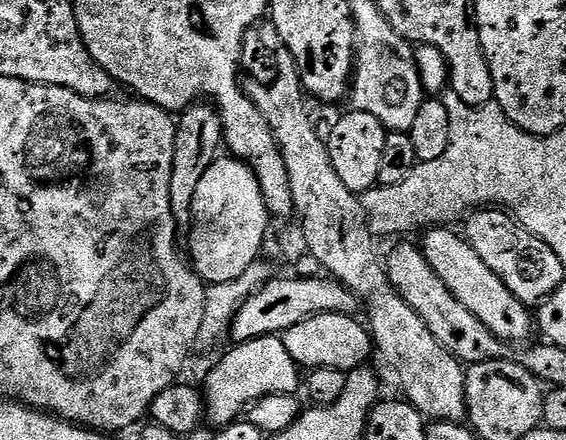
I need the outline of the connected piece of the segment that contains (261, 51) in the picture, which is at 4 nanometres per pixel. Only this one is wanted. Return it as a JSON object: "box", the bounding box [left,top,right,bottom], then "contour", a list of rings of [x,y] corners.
{"box":[243,21,469,423],"contour":[[[265,21],[253,28],[247,36],[243,54],[243,71],[249,76],[244,76],[243,90],[249,100],[263,113],[273,135],[277,138],[277,149],[280,162],[283,164],[287,176],[287,188],[293,198],[293,207],[301,218],[301,231],[305,234],[305,243],[308,254],[313,255],[321,262],[322,268],[331,270],[332,278],[338,279],[344,287],[348,287],[358,300],[363,304],[363,315],[367,320],[367,330],[373,336],[373,346],[376,354],[382,355],[393,366],[395,374],[401,378],[405,386],[404,398],[413,404],[416,411],[429,421],[444,421],[446,423],[462,422],[469,414],[468,401],[465,399],[465,372],[460,359],[457,359],[431,334],[431,329],[423,325],[423,317],[407,301],[403,301],[400,291],[393,288],[389,280],[386,264],[377,256],[377,243],[369,219],[361,204],[358,192],[347,189],[335,173],[335,165],[331,165],[331,153],[328,142],[317,132],[313,119],[309,116],[309,107],[305,104],[307,92],[301,85],[301,74],[297,71],[297,62],[292,53],[287,49],[283,37],[279,37],[277,28],[272,22]]]}

